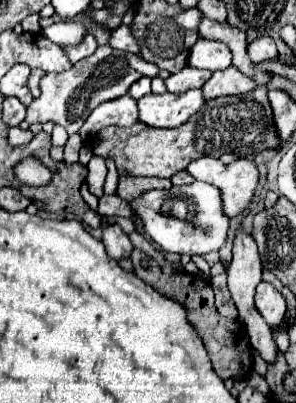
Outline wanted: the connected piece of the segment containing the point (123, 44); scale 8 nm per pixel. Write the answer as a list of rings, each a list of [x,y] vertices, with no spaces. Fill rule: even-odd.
[[[120,26],[118,30],[114,30],[114,32],[112,32],[112,38],[110,38],[110,46],[114,46],[116,50],[124,50],[124,52],[140,54],[138,42],[136,42],[136,38],[132,36],[130,26]]]

